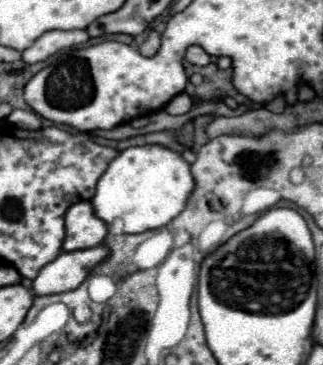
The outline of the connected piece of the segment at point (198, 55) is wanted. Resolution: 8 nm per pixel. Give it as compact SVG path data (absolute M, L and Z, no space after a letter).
M189 46L185 58L187 58L191 64L197 64L197 66L205 66L205 64L211 62L211 56L209 56L201 46Z

